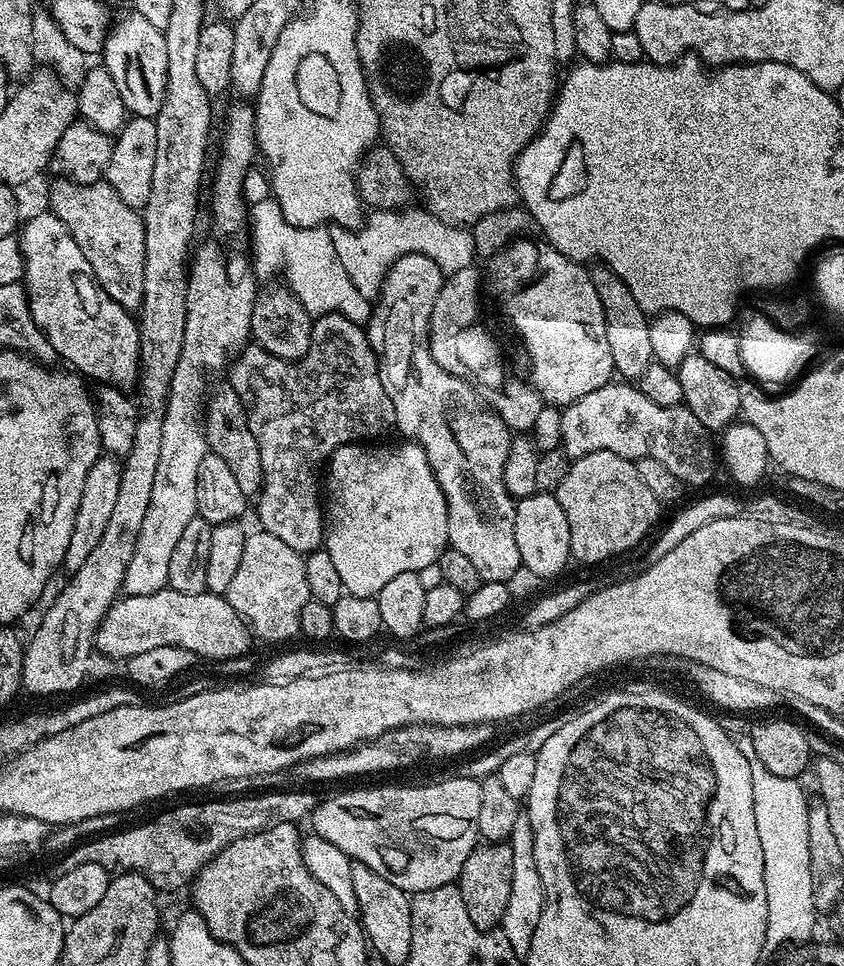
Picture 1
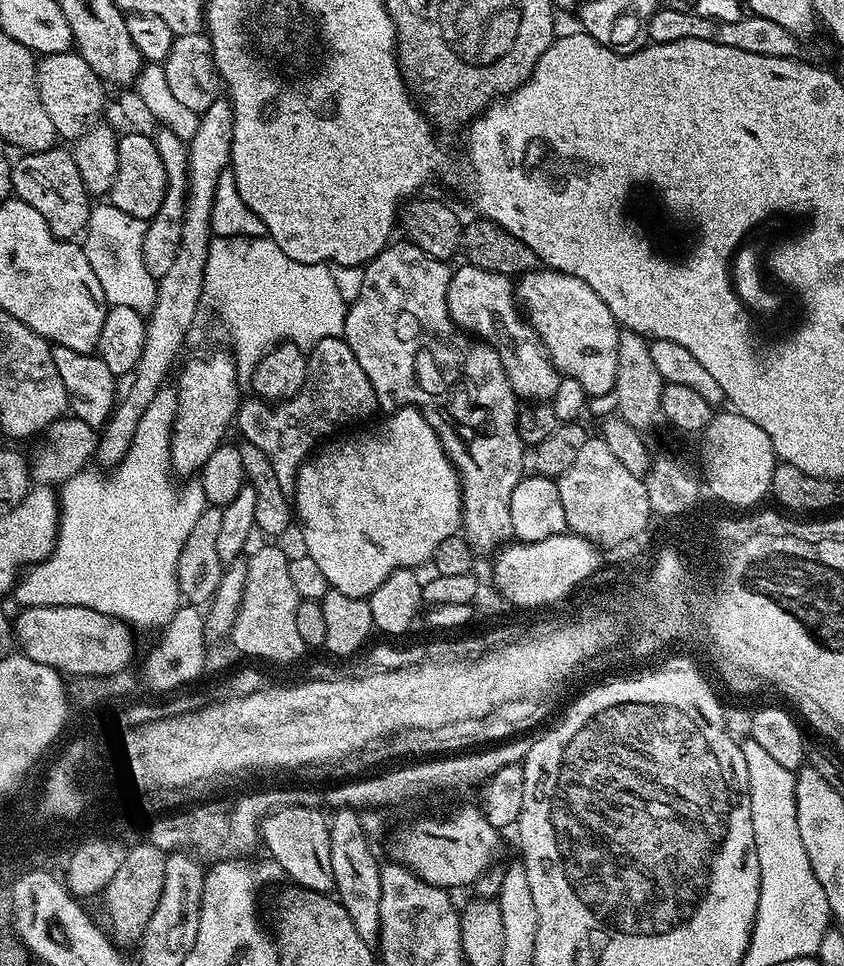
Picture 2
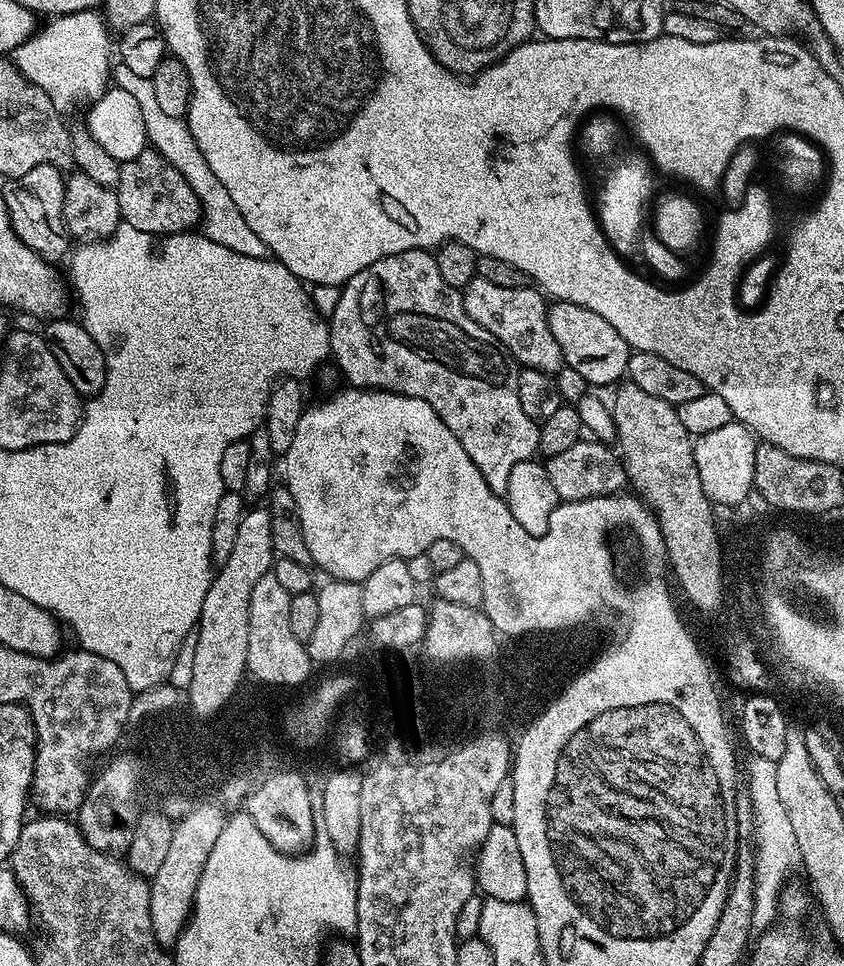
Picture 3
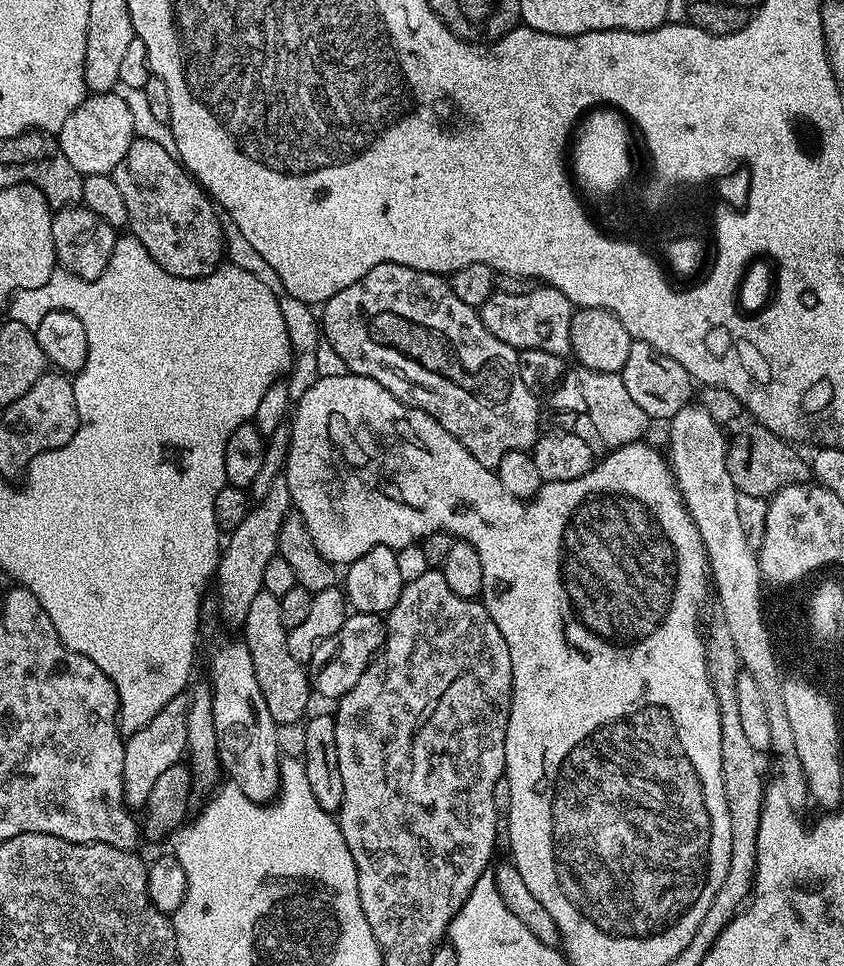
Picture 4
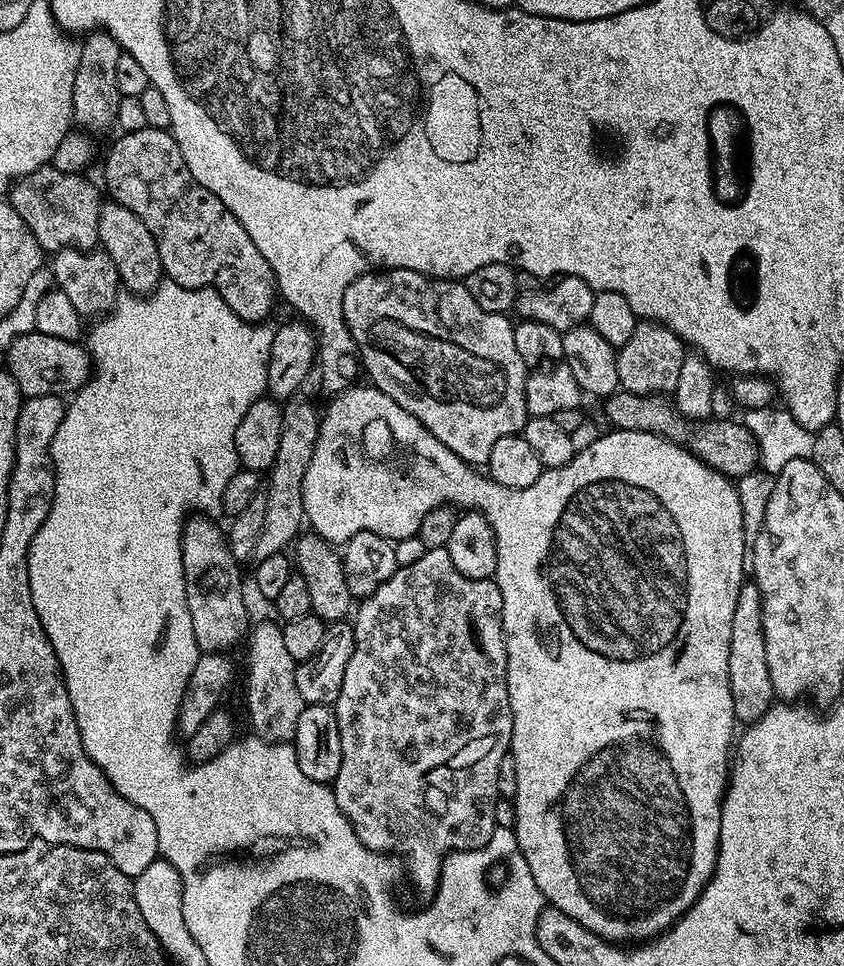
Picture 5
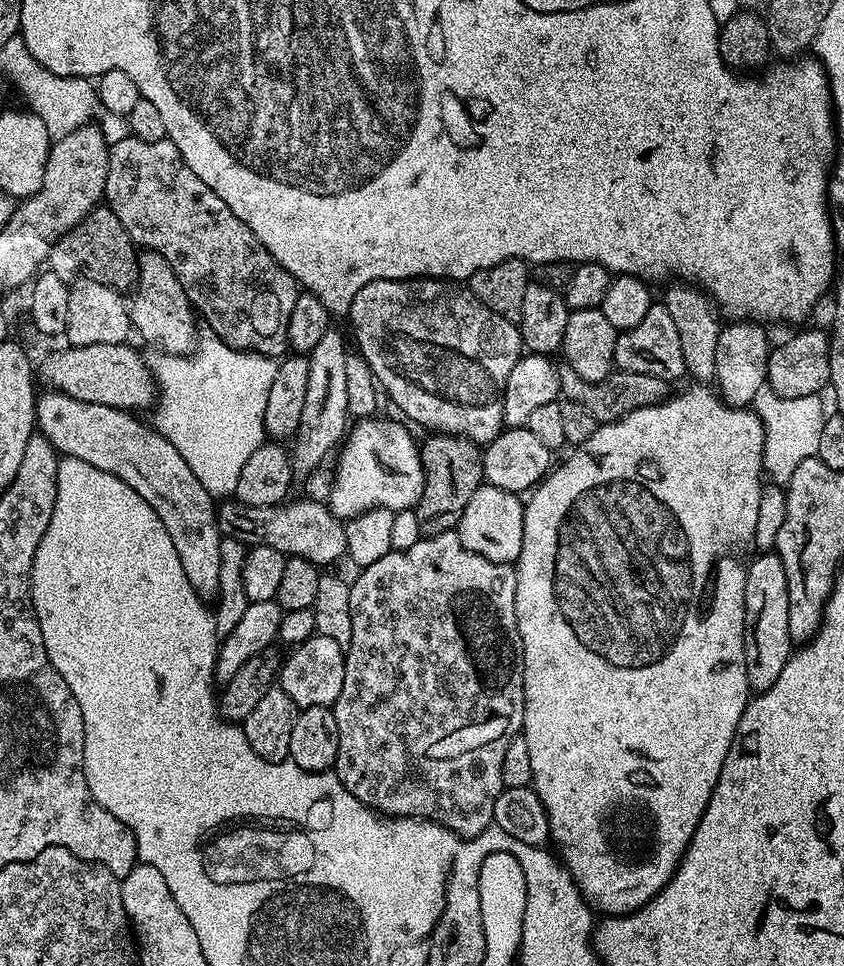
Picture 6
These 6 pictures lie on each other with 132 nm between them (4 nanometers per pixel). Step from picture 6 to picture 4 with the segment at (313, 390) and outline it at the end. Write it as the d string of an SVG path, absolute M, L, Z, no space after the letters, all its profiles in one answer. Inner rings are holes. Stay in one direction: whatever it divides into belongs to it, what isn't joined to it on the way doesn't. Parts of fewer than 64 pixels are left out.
M280 475L274 478L266 498L255 501L249 507L244 521L227 537L214 575L214 585L220 591L220 616L226 623L243 625L246 614L250 614L254 598L264 591L262 573L266 571L270 558L278 555L278 530L282 530L282 522L291 511L293 507L288 483L284 475Z

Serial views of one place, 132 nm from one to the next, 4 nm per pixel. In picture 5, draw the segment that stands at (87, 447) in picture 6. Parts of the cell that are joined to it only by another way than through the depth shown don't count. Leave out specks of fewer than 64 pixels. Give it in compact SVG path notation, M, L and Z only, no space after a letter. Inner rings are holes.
M196 514L185 519L184 530L180 534L182 550L182 570L186 582L186 606L190 610L190 622L194 625L194 642L198 642L201 653L227 653L236 643L245 639L249 631L248 604L244 601L244 584L240 581L241 565L232 557L228 549L228 537L223 527L215 524L215 519L204 514Z

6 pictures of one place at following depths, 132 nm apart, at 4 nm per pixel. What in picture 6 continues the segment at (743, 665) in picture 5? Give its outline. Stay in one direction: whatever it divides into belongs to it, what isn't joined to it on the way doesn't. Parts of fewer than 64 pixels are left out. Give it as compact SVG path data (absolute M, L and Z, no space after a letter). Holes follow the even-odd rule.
M775 551L764 552L756 561L748 564L746 586L744 587L744 649L746 650L746 678L749 689L759 694L770 690L774 682L778 682L778 674L782 674L782 666L786 666L789 656L794 651L794 642L790 638L790 598L786 586L786 570Z

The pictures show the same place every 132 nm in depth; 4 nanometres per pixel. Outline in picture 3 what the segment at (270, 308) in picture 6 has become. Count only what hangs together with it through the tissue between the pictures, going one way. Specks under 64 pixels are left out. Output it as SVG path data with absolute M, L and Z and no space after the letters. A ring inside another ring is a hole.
M145 150L133 160L121 163L120 177L114 191L118 198L121 221L154 238L186 232L201 223L200 202L194 190L182 174L155 150Z

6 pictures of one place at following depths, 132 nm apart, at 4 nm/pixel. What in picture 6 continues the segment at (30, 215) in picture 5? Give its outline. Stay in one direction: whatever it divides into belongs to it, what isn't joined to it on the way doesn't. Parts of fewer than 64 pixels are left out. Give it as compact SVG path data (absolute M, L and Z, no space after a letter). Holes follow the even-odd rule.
M106 206L92 209L88 217L71 230L50 250L46 264L58 278L72 282L77 278L97 280L117 290L131 289L136 282L137 245L126 234L118 214Z

